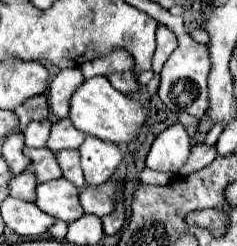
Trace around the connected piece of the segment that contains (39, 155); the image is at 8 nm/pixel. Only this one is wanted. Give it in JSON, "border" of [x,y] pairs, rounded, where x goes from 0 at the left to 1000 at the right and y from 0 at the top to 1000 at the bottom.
{"border":[[[105,598],[97,622],[114,638],[131,638],[131,654],[139,654],[139,703],[156,711],[165,744],[190,744],[190,736],[257,720],[257,679],[249,679],[241,638],[232,638],[232,622],[215,606],[198,606],[198,598],[173,598],[173,606]]]}

